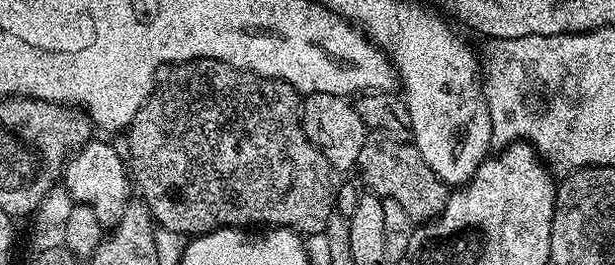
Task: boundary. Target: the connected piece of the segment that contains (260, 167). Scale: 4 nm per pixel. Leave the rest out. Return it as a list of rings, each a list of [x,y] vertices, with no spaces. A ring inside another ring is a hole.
[[[190,59],[184,63],[168,63],[160,70],[151,96],[145,105],[141,105],[130,127],[126,128],[129,175],[138,194],[139,191],[143,194],[140,195],[142,202],[151,210],[151,218],[156,224],[164,231],[176,231],[184,237],[203,235],[219,227],[251,229],[256,225],[266,225],[273,228],[284,227],[286,223],[299,223],[299,130],[302,128],[300,92],[284,79],[254,75],[251,71],[242,71],[229,63],[222,63],[220,59]]]

